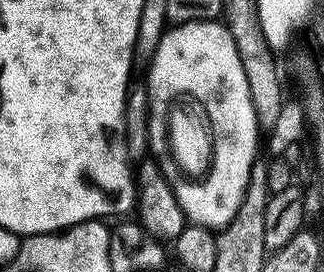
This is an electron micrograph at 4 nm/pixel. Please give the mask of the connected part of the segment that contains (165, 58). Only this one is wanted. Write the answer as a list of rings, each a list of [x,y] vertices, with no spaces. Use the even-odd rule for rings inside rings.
[[[222,20],[218,21],[194,21],[193,23],[185,23],[184,25],[177,25],[168,28],[163,34],[161,43],[157,47],[154,57],[151,58],[149,62],[149,68],[146,70],[145,77],[153,77],[153,79],[195,79],[195,93],[203,93],[203,107],[205,107],[205,113],[209,117],[209,125],[211,125],[211,119],[215,123],[215,133],[217,133],[217,153],[215,153],[215,159],[209,163],[207,171],[205,173],[199,173],[199,179],[201,179],[201,191],[195,191],[195,193],[183,193],[183,195],[175,195],[177,203],[183,209],[183,216],[186,218],[190,224],[200,225],[202,229],[210,229],[212,231],[218,231],[226,227],[231,220],[237,215],[237,211],[241,207],[243,202],[243,196],[247,190],[247,184],[251,178],[251,169],[257,163],[257,157],[255,157],[255,152],[259,149],[259,136],[261,136],[261,130],[257,119],[253,115],[253,103],[249,99],[249,83],[245,80],[245,67],[241,63],[241,55],[237,51],[237,43],[233,39],[230,28]]]

